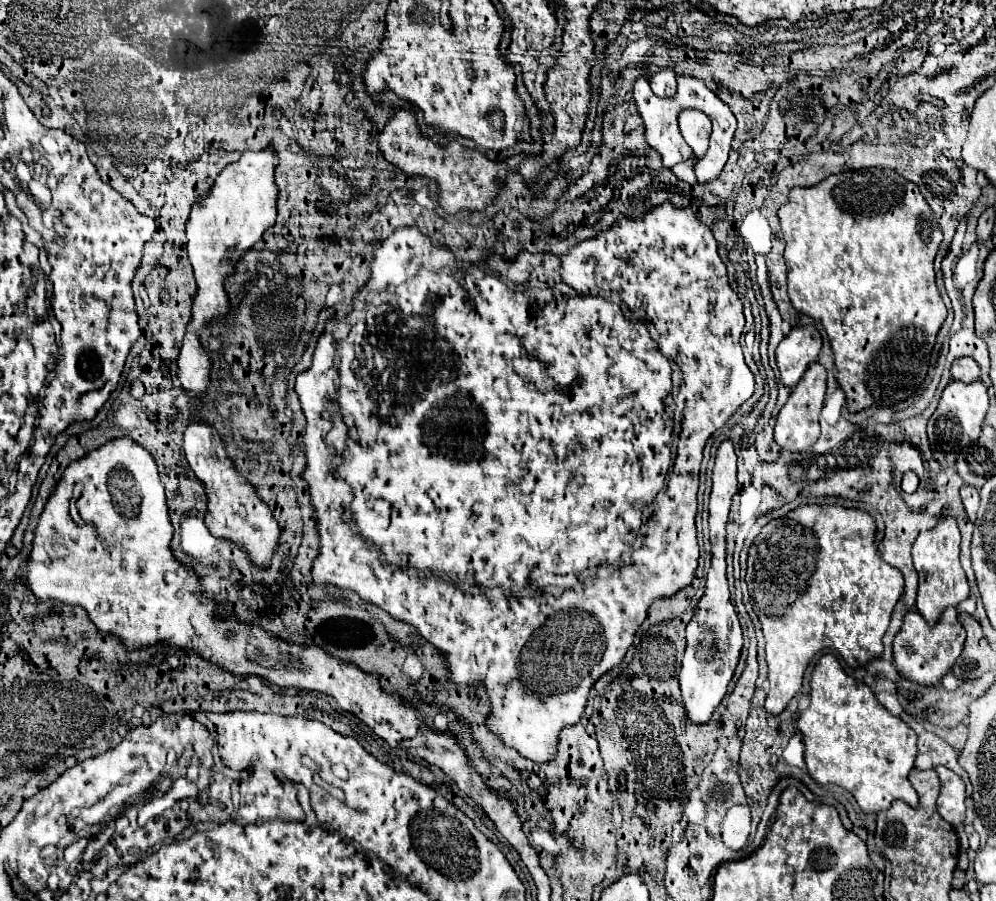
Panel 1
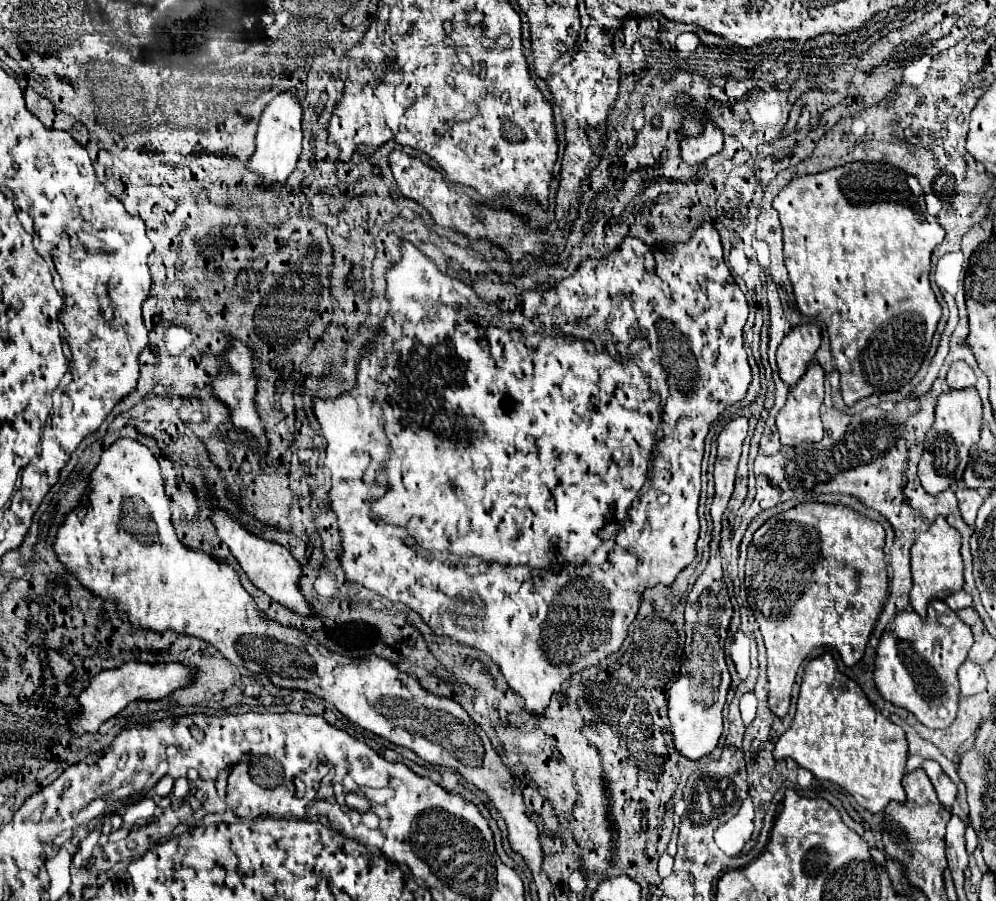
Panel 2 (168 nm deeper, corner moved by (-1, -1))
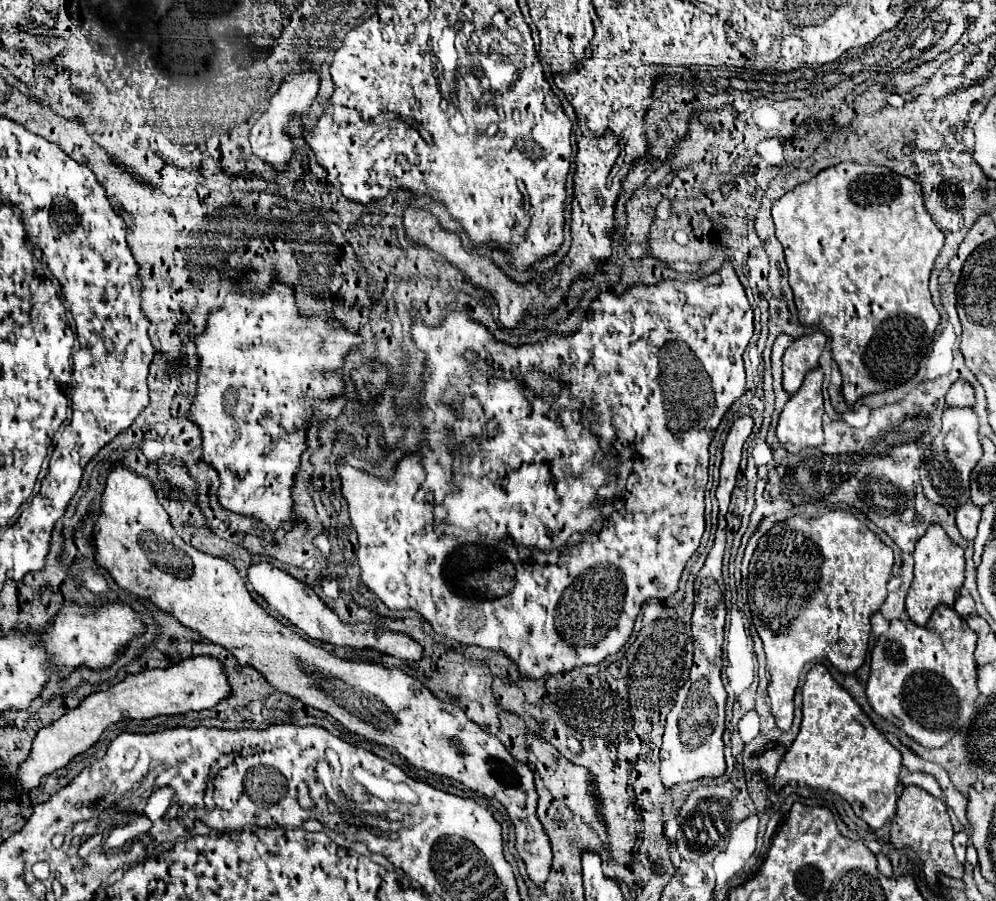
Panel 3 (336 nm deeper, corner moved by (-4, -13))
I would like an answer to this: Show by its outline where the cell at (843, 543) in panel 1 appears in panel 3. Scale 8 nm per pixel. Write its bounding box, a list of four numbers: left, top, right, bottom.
[749,510,893,730]

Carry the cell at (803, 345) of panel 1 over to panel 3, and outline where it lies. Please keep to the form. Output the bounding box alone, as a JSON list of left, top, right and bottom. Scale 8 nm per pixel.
[783,332,823,394]

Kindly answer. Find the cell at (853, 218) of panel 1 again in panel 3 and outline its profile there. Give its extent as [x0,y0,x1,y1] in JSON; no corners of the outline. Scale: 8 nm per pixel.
[771,162,945,406]

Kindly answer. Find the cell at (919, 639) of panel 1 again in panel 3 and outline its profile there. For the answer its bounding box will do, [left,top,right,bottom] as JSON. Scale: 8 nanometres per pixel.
[867,606,979,748]

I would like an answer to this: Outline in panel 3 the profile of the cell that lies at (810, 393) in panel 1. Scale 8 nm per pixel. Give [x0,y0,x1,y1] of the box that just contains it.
[777,368,823,454]

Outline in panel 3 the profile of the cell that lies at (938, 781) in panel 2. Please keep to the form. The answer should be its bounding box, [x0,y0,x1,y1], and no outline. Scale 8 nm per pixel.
[901,772,943,798]

